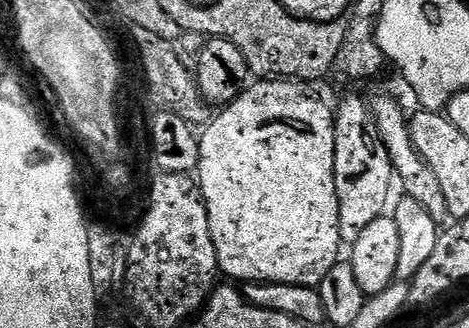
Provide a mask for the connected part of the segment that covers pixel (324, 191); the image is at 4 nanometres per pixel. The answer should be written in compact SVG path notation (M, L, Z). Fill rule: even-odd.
M263 78L258 82L252 83L243 93L237 97L232 104L226 105L222 110L214 113L213 119L202 129L201 135L198 137L200 148L199 167L197 169L197 181L200 192L204 198L204 204L208 208L209 231L212 235L214 246L216 246L217 262L219 263L219 271L225 277L232 276L235 280L243 280L244 285L249 284L288 284L289 286L305 286L306 288L318 288L319 283L325 278L325 274L329 274L329 270L333 270L333 266L338 264L341 259L341 241L339 238L339 211L337 210L337 186L335 185L335 114L332 105L327 105L319 96L314 96L310 92L308 85L303 82L294 80L280 80L278 78Z

